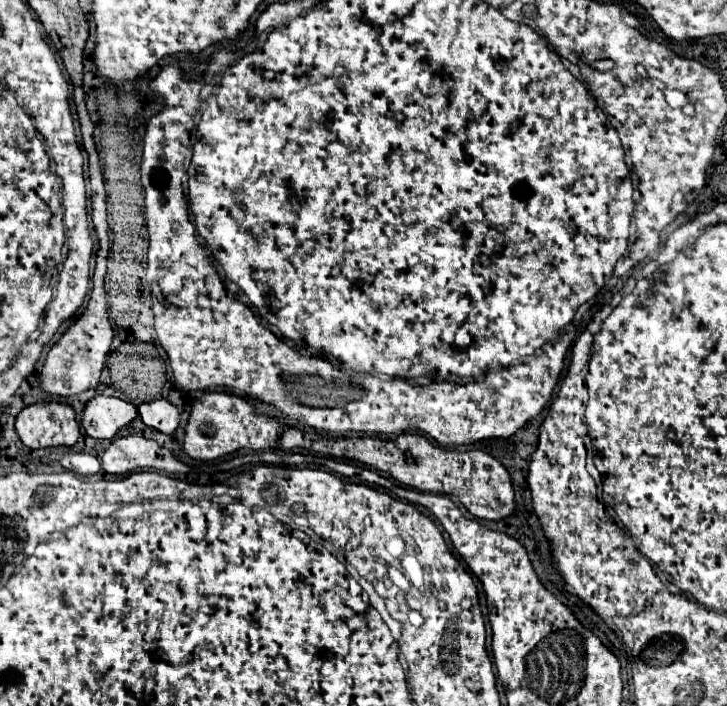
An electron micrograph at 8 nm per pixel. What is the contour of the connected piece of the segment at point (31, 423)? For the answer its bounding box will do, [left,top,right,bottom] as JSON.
[16,401,80,449]

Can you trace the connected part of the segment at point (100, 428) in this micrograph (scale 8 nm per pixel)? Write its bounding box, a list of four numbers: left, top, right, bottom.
[82,395,138,439]

